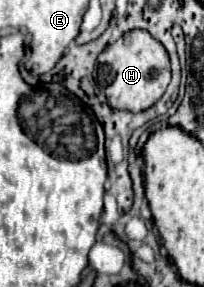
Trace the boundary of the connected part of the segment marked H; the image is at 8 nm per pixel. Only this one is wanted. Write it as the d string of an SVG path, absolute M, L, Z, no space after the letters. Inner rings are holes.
M130 30L108 46L96 62L96 84L106 94L110 108L142 112L154 106L170 82L170 60L164 46L146 30Z

